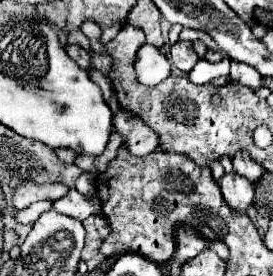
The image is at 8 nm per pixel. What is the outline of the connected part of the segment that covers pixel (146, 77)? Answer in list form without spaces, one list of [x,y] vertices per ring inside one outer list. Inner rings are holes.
[[[145,43],[137,51],[135,71],[137,71],[137,77],[139,77],[139,81],[143,85],[157,85],[157,83],[161,83],[163,79],[169,77],[171,65],[169,65],[167,57],[159,53],[159,49],[155,49],[153,45]]]

